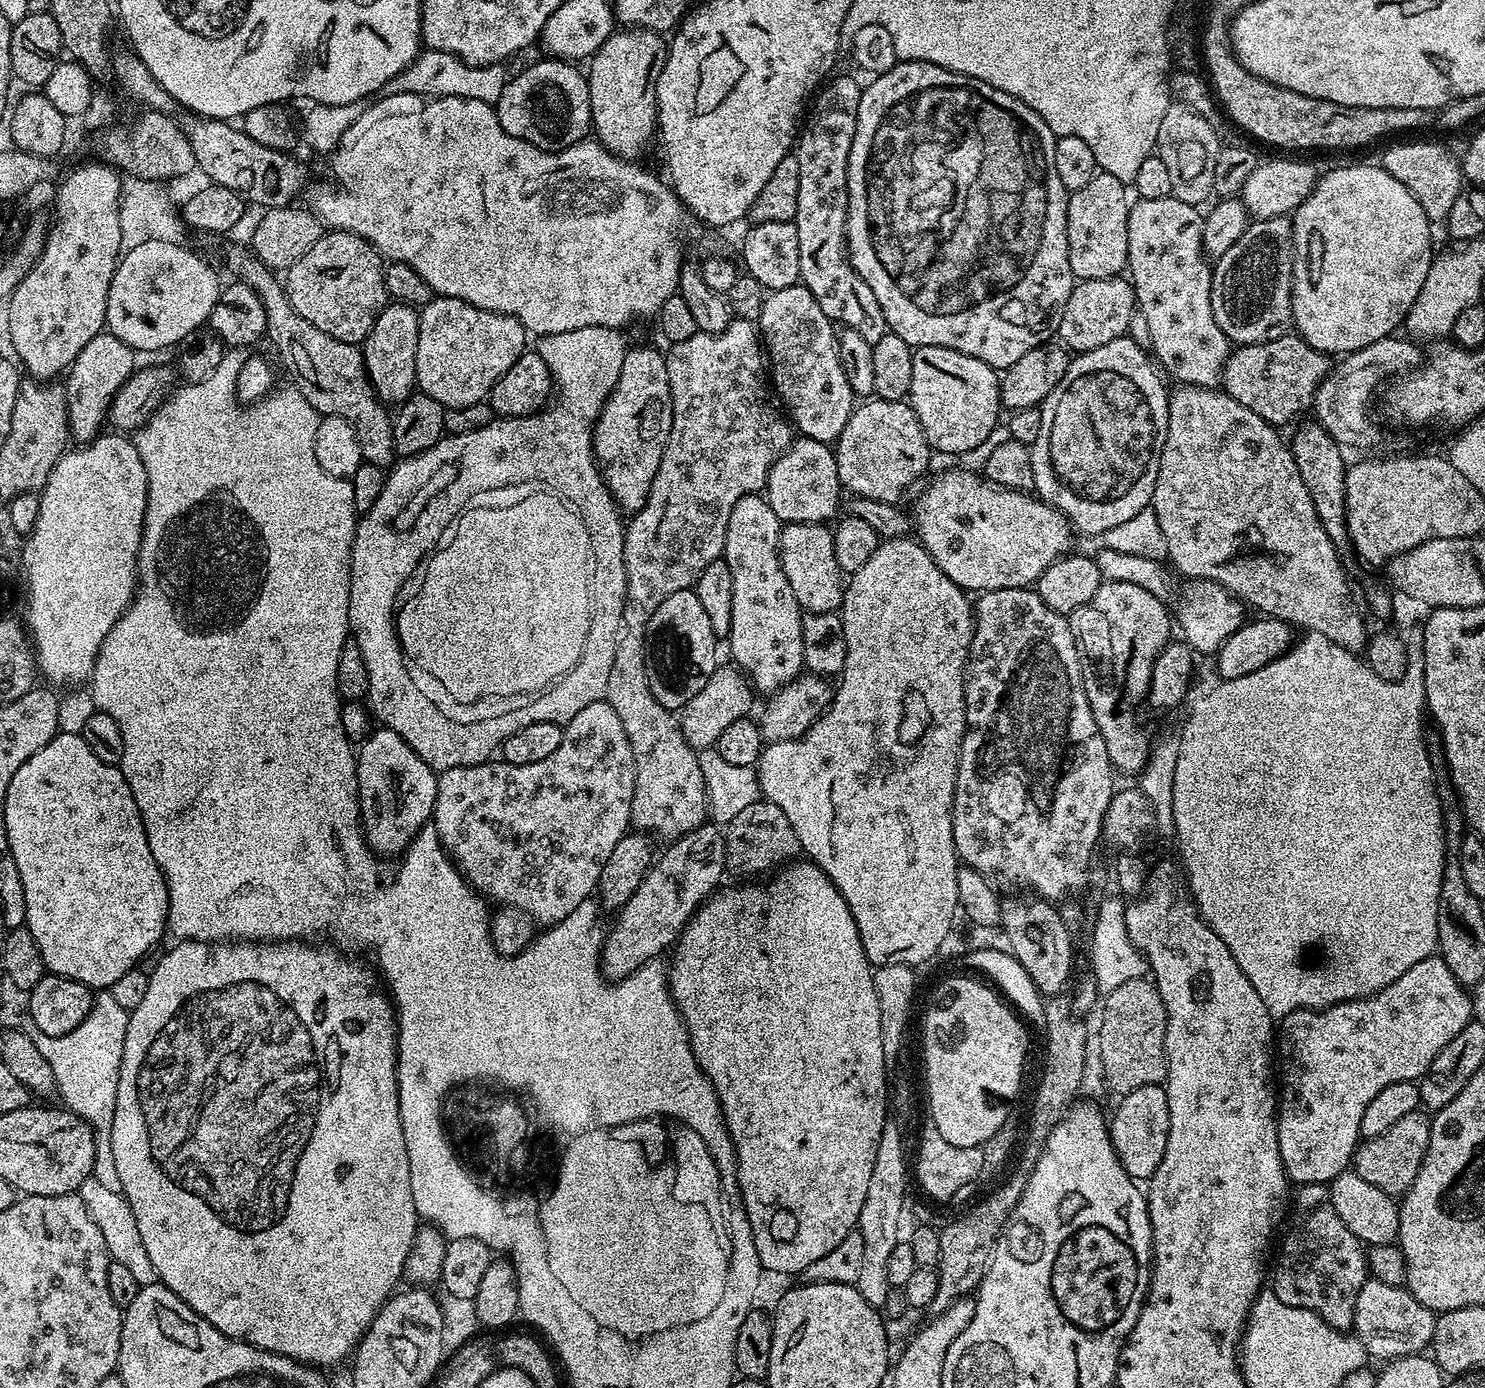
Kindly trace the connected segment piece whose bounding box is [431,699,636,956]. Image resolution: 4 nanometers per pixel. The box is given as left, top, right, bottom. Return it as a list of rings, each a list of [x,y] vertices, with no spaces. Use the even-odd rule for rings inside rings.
[[[607,699],[590,702],[590,706],[586,706],[586,710],[574,714],[574,718],[570,718],[570,722],[563,725],[563,730],[562,742],[558,745],[558,750],[554,750],[554,754],[542,758],[542,762],[530,762],[530,766],[514,766],[503,762],[489,762],[478,766],[458,766],[454,770],[439,773],[436,782],[436,809],[432,812],[431,823],[435,827],[445,852],[451,856],[452,863],[460,869],[464,879],[493,905],[500,904],[500,909],[497,912],[495,909],[490,923],[492,925],[492,940],[496,943],[496,949],[505,956],[519,954],[534,939],[538,930],[551,928],[552,925],[562,922],[584,900],[589,899],[597,891],[602,866],[606,866],[606,858],[610,858],[614,846],[618,846],[618,842],[622,842],[624,835],[630,831],[632,799],[636,789],[636,763],[632,747],[626,738],[626,730],[622,730],[622,722],[619,720],[614,706],[610,706]]]

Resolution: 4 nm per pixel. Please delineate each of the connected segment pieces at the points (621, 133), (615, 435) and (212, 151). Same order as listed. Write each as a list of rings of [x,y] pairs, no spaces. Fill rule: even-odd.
[[[628,28],[616,30],[608,41],[592,55],[586,64],[588,89],[590,90],[590,110],[595,139],[607,152],[621,156],[632,162],[648,148],[658,132],[656,122],[656,83],[662,74],[662,66],[668,57],[668,44],[658,32],[649,32],[647,28]]]
[[[629,347],[622,358],[622,374],[602,406],[592,430],[592,455],[604,473],[616,503],[625,513],[635,514],[646,506],[662,450],[670,438],[672,395],[664,352],[656,348]]]
[[[195,114],[185,115],[182,127],[190,146],[194,150],[196,167],[202,173],[208,175],[207,179],[218,186],[226,186],[226,190],[234,190],[239,196],[246,198],[249,205],[261,204],[261,209],[287,208],[292,200],[304,188],[304,179],[308,172],[288,152],[279,152],[270,146],[262,146],[262,142],[254,142],[235,123],[226,120],[210,120],[201,118]]]

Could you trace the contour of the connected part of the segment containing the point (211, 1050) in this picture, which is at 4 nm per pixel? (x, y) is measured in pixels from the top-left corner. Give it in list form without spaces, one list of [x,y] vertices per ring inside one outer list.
[[[181,940],[181,941],[179,941],[179,942],[176,942],[176,943],[173,943],[173,945],[174,945],[174,946],[173,946],[173,948],[172,948],[172,949],[170,949],[170,950],[169,950],[169,952],[168,952],[168,953],[166,953],[166,954],[165,954],[165,956],[164,956],[164,957],[162,957],[162,958],[161,958],[161,960],[160,960],[160,961],[158,961],[158,962],[157,962],[157,964],[156,964],[156,965],[154,965],[154,966],[153,966],[153,968],[150,968],[150,971],[149,971],[149,972],[148,972],[148,978],[149,978],[149,986],[148,986],[148,987],[147,987],[147,989],[146,989],[146,994],[145,994],[145,995],[143,995],[143,999],[142,999],[142,1002],[140,1002],[140,1003],[139,1003],[139,1004],[138,1004],[138,1006],[137,1006],[137,1008],[136,1008],[136,1009],[134,1009],[134,1010],[132,1010],[132,1011],[131,1011],[131,1012],[130,1012],[130,1015],[129,1015],[129,1017],[128,1017],[128,1025],[127,1025],[127,1026],[126,1026],[126,1046],[125,1046],[125,1047],[124,1047],[124,1049],[123,1049],[123,1050],[122,1050],[122,1070],[121,1070],[121,1071],[120,1071],[120,1077],[119,1077],[119,1078],[118,1078],[118,1102],[117,1102],[117,1103],[116,1103],[116,1105],[115,1105],[115,1106],[114,1106],[114,1126],[113,1126],[113,1127],[112,1127],[112,1149],[113,1149],[113,1150],[114,1150],[114,1166],[118,1166],[118,1178],[119,1178],[119,1179],[120,1179],[120,1192],[121,1192],[121,1193],[122,1193],[122,1195],[123,1195],[123,1197],[124,1197],[124,1198],[125,1198],[125,1199],[127,1199],[127,1200],[128,1200],[128,1202],[129,1202],[129,1206],[130,1206],[130,1208],[131,1208],[131,1210],[133,1210],[133,1212],[134,1212],[134,1217],[135,1217],[135,1218],[137,1218],[137,1222],[138,1222],[138,1231],[139,1231],[139,1233],[140,1233],[140,1234],[142,1234],[142,1241],[143,1241],[143,1245],[144,1245],[144,1246],[146,1246],[146,1251],[147,1251],[147,1253],[148,1253],[148,1255],[149,1255],[149,1256],[150,1256],[150,1261],[151,1261],[151,1262],[152,1262],[152,1263],[153,1263],[153,1266],[154,1266],[154,1270],[155,1270],[155,1271],[156,1271],[156,1274],[157,1274],[157,1277],[158,1277],[158,1280],[159,1280],[159,1283],[162,1283],[162,1284],[165,1284],[165,1285],[166,1285],[166,1287],[167,1287],[167,1288],[169,1288],[169,1289],[170,1289],[170,1290],[171,1290],[171,1291],[172,1291],[172,1292],[173,1292],[173,1293],[174,1293],[174,1294],[178,1294],[178,1298],[182,1298],[182,1299],[183,1299],[183,1300],[186,1300],[186,1301],[189,1301],[189,1302],[197,1302],[197,1301],[196,1301],[196,1300],[200,1300],[200,1304],[199,1304],[199,1303],[198,1303],[198,1311],[199,1311],[199,1313],[200,1313],[200,1316],[201,1316],[201,1317],[202,1317],[202,1318],[206,1318],[206,1322],[210,1322],[210,1326],[214,1326],[214,1327],[215,1327],[215,1328],[217,1328],[217,1329],[218,1329],[218,1330],[222,1330],[222,1334],[226,1334],[226,1335],[227,1335],[227,1336],[229,1336],[229,1337],[230,1337],[230,1338],[234,1338],[234,1339],[235,1339],[235,1340],[244,1340],[244,1341],[246,1341],[246,1342],[247,1342],[247,1344],[253,1344],[253,1345],[254,1345],[254,1347],[256,1347],[256,1348],[261,1348],[261,1349],[262,1349],[262,1350],[266,1350],[266,1351],[267,1351],[267,1352],[273,1352],[273,1353],[274,1353],[274,1354],[282,1354],[282,1355],[283,1355],[283,1356],[288,1356],[288,1357],[290,1357],[290,1359],[291,1359],[291,1360],[298,1360],[298,1361],[300,1361],[300,1363],[301,1363],[301,1364],[310,1364],[310,1365],[313,1365],[313,1366],[325,1366],[325,1365],[324,1365],[324,1364],[340,1364],[340,1363],[342,1363],[342,1362],[343,1362],[343,1360],[344,1360],[344,1359],[345,1359],[345,1360],[344,1360],[344,1363],[345,1363],[345,1361],[347,1361],[347,1360],[348,1360],[348,1359],[349,1359],[349,1356],[350,1356],[350,1350],[352,1350],[352,1349],[355,1349],[355,1347],[356,1347],[356,1345],[357,1345],[357,1344],[359,1344],[359,1342],[360,1342],[360,1339],[362,1339],[362,1338],[363,1338],[363,1336],[364,1336],[364,1332],[365,1332],[365,1331],[366,1331],[366,1329],[367,1329],[367,1328],[369,1328],[369,1327],[370,1327],[370,1325],[372,1325],[372,1320],[373,1320],[373,1319],[374,1319],[374,1318],[375,1318],[375,1317],[376,1317],[376,1311],[378,1311],[378,1310],[379,1310],[379,1308],[380,1308],[380,1307],[382,1307],[382,1306],[383,1306],[383,1304],[385,1304],[385,1302],[386,1302],[386,1301],[387,1301],[387,1300],[388,1300],[388,1298],[389,1298],[389,1296],[391,1296],[391,1295],[393,1295],[393,1292],[394,1292],[394,1289],[395,1289],[395,1288],[396,1288],[396,1287],[397,1287],[397,1285],[396,1285],[396,1286],[395,1286],[395,1284],[396,1284],[396,1283],[398,1283],[398,1282],[399,1282],[399,1283],[401,1283],[401,1280],[402,1280],[402,1277],[403,1277],[403,1275],[404,1275],[404,1267],[405,1267],[405,1266],[406,1266],[406,1258],[407,1258],[407,1257],[408,1257],[408,1255],[409,1255],[409,1254],[410,1254],[410,1250],[411,1250],[411,1249],[412,1249],[412,1247],[413,1247],[413,1246],[414,1246],[414,1238],[415,1238],[415,1237],[416,1237],[416,1234],[417,1234],[417,1231],[418,1231],[418,1217],[417,1217],[417,1215],[416,1215],[416,1198],[417,1198],[417,1193],[416,1193],[416,1192],[415,1192],[415,1191],[413,1191],[413,1192],[412,1192],[412,1176],[414,1176],[414,1169],[413,1169],[413,1168],[412,1168],[412,1167],[411,1167],[411,1166],[410,1166],[410,1158],[409,1158],[409,1157],[408,1157],[408,1155],[407,1155],[407,1154],[406,1154],[406,1138],[405,1138],[405,1137],[404,1137],[404,1135],[403,1135],[403,1134],[402,1134],[402,1118],[401,1118],[401,1117],[400,1117],[400,1111],[399,1111],[399,1110],[398,1110],[398,1078],[397,1078],[397,1077],[396,1077],[396,1009],[395,1009],[395,1007],[394,1007],[394,1005],[393,1005],[393,1003],[392,1003],[392,1001],[391,1001],[391,999],[390,999],[390,996],[389,996],[389,993],[388,993],[388,992],[387,992],[387,991],[385,991],[385,989],[384,989],[384,988],[383,988],[383,987],[382,987],[382,984],[381,984],[381,981],[380,981],[380,980],[379,980],[379,979],[378,979],[378,976],[377,976],[377,973],[376,973],[376,972],[375,972],[375,971],[373,971],[373,969],[372,969],[372,972],[373,972],[373,973],[372,973],[372,972],[371,972],[371,970],[370,970],[370,969],[368,969],[368,968],[367,968],[367,966],[366,966],[366,965],[364,965],[364,964],[359,964],[359,962],[358,962],[358,961],[356,961],[356,960],[347,960],[347,958],[346,958],[346,957],[344,957],[344,956],[339,956],[339,954],[338,954],[338,953],[336,953],[336,952],[339,952],[339,951],[337,951],[337,949],[336,949],[336,948],[335,948],[335,947],[332,947],[332,946],[327,946],[327,947],[328,947],[328,948],[316,948],[316,947],[320,947],[320,946],[313,946],[313,945],[312,945],[312,944],[311,944],[311,943],[308,943],[308,942],[209,942],[209,941],[207,941],[207,940]]]

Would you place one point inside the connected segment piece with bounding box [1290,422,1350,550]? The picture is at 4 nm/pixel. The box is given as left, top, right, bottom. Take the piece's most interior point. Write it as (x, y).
(1318, 457)

